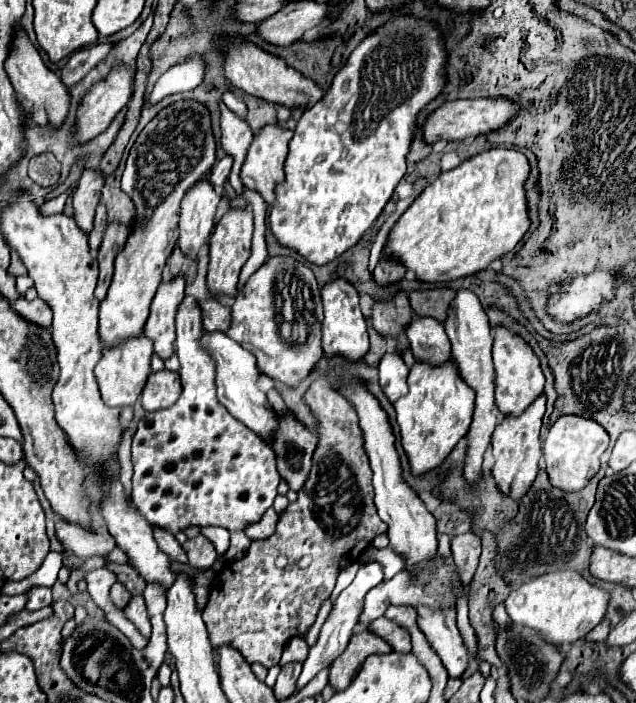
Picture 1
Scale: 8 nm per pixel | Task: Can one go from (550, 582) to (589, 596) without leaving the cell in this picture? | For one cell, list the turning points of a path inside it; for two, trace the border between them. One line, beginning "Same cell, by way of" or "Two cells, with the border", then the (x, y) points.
Same cell, by way of (569, 585)

